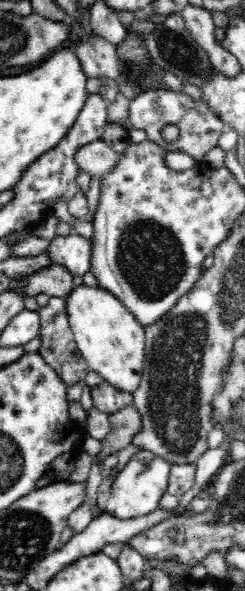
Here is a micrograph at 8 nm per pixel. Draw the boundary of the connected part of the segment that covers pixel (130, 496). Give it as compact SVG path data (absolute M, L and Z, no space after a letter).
M139 450L133 453L124 469L114 476L111 483L111 497L108 498L107 512L120 520L130 520L136 516L145 516L158 508L160 497L167 492L167 483L171 472L171 463L149 451Z

